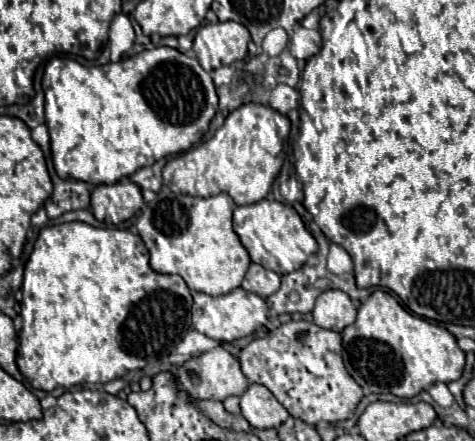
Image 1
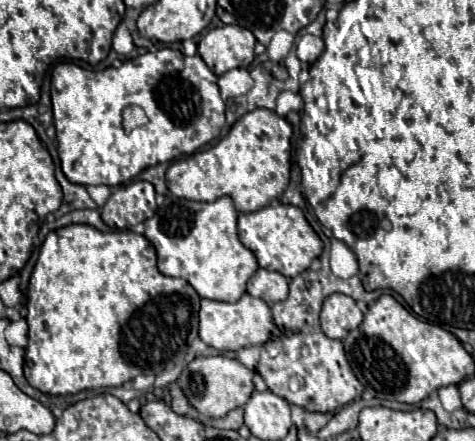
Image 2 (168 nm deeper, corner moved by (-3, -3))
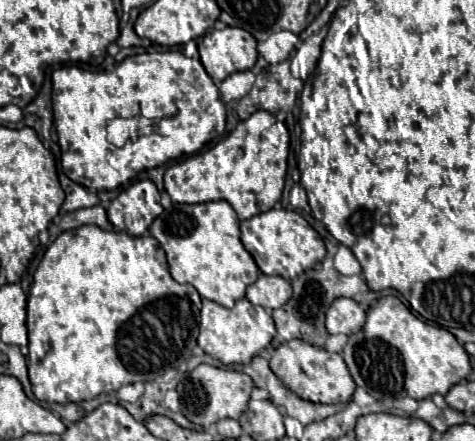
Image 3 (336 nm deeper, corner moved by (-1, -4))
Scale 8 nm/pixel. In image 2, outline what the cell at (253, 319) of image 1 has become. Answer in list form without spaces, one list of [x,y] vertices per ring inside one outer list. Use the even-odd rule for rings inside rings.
[[[243,295],[235,303],[223,303],[223,301],[213,301],[213,299],[201,299],[201,309],[199,309],[199,337],[219,349],[219,351],[237,351],[241,347],[253,347],[253,345],[263,345],[271,339],[271,329],[273,329],[273,317],[271,309],[263,299],[255,299],[251,295]]]

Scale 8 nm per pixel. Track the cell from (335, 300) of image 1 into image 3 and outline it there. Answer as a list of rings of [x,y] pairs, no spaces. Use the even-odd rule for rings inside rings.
[[[337,298],[327,310],[325,326],[329,334],[353,334],[359,332],[365,324],[365,312],[351,298]]]

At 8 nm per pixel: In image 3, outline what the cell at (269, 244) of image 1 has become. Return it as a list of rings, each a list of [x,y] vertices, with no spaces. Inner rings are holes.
[[[271,208],[249,220],[243,220],[241,242],[245,250],[255,258],[263,274],[281,276],[285,280],[293,280],[301,272],[309,270],[315,262],[321,262],[325,256],[325,244],[321,236],[309,226],[303,216],[299,216],[295,210],[285,208]]]

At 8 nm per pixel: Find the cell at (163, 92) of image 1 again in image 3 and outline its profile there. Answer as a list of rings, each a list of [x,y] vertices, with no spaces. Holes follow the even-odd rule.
[[[167,50],[156,53],[143,53],[137,56],[125,58],[119,66],[115,66],[111,72],[87,72],[77,66],[61,66],[51,76],[52,95],[51,108],[55,128],[59,134],[59,146],[61,146],[61,164],[63,172],[77,180],[77,184],[89,188],[89,190],[117,190],[127,188],[137,177],[141,170],[163,166],[167,160],[175,160],[181,156],[189,156],[199,152],[205,144],[215,140],[225,132],[225,104],[221,102],[219,90],[205,72],[203,64],[199,60],[191,60],[179,51]],[[129,102],[137,102],[141,114],[145,118],[157,118],[157,126],[153,134],[138,136],[123,146],[117,148],[107,142],[107,120],[117,118],[119,114],[115,110],[129,108]]]

